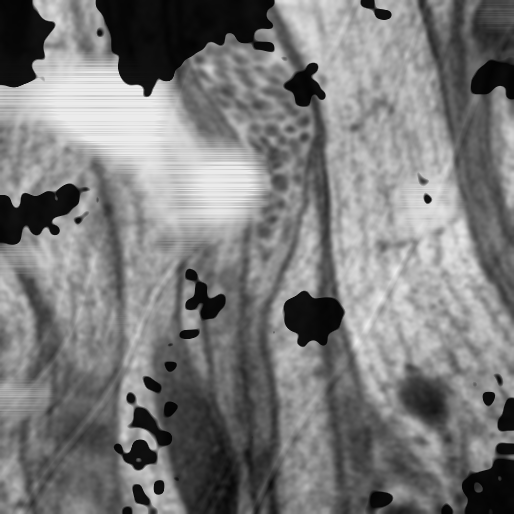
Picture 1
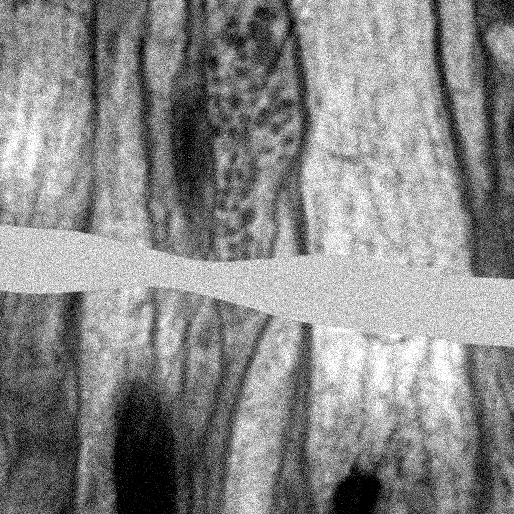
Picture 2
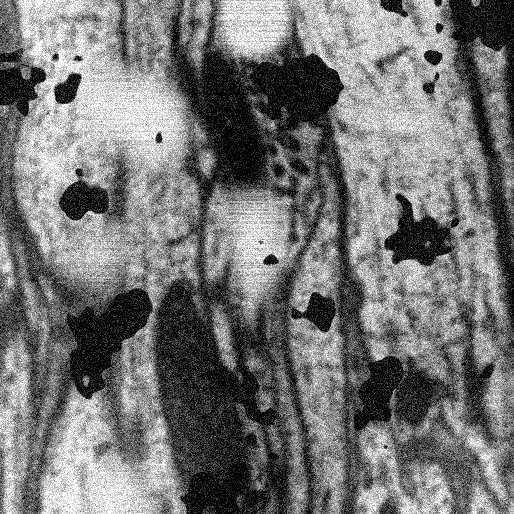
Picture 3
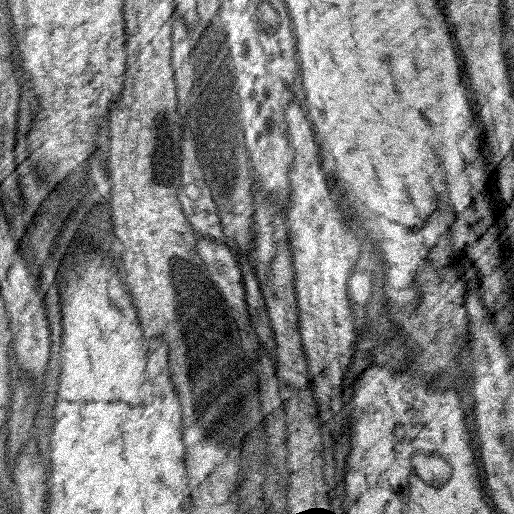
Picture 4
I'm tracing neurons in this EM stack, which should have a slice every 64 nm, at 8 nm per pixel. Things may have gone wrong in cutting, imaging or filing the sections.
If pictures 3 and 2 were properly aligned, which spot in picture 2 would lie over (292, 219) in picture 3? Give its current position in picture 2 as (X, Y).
(246, 253)

